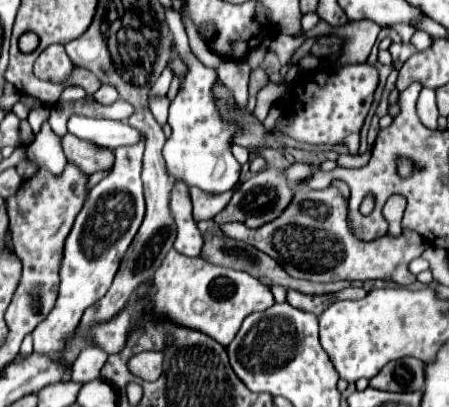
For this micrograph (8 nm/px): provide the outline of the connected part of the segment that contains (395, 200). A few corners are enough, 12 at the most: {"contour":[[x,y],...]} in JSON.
{"contour":[[393,194],[383,207],[389,234],[402,233],[401,220],[406,199]]}

